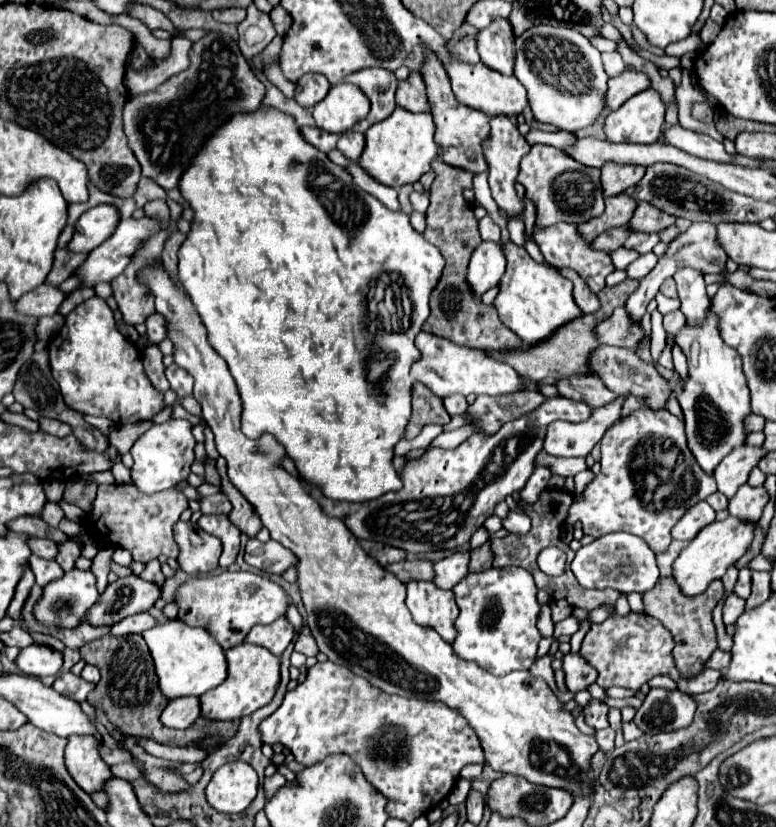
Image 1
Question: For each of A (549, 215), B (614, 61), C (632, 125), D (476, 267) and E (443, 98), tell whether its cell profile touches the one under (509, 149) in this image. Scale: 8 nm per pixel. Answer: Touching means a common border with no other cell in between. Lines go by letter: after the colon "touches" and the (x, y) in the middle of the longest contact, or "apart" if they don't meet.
A: touches (519, 162)
B: apart
C: apart
D: apart
E: touches (481, 145)

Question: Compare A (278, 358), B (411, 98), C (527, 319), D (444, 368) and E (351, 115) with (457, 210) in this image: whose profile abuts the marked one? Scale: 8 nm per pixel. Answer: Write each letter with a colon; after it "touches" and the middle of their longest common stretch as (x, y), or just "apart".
A: touches (437, 279)
B: apart
C: touches (507, 326)
D: touches (451, 341)
E: apart

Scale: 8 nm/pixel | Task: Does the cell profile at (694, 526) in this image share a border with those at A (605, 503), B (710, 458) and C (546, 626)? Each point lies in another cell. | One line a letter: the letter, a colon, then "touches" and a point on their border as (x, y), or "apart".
A: touches (682, 516)
B: apart
C: apart

